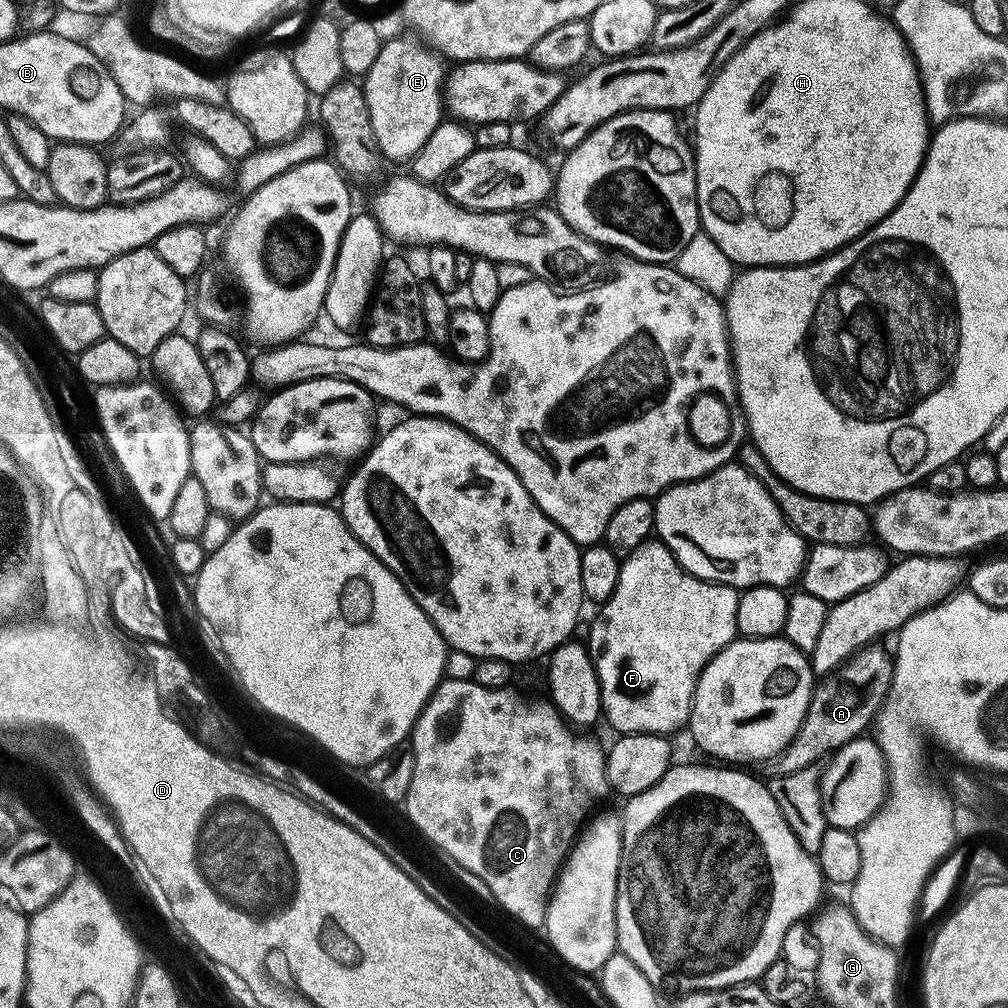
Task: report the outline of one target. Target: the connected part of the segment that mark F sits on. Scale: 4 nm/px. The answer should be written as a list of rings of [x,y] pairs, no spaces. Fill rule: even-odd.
[[[649,542],[634,550],[632,556],[627,557],[620,566],[620,581],[618,590],[603,605],[604,612],[604,649],[595,653],[596,673],[600,679],[600,689],[604,699],[604,716],[614,727],[617,733],[629,736],[663,736],[671,737],[671,732],[676,732],[680,727],[687,725],[692,718],[692,701],[696,698],[696,687],[700,681],[700,675],[708,669],[708,663],[724,648],[729,648],[737,639],[736,623],[738,622],[738,606],[741,593],[734,588],[726,588],[722,584],[708,584],[696,576],[685,572],[674,558],[674,554],[665,544]]]

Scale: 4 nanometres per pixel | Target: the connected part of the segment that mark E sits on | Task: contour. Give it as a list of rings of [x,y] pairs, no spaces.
[[[389,39],[382,54],[378,54],[378,62],[374,62],[374,70],[370,70],[362,84],[380,152],[385,161],[392,163],[393,160],[396,164],[402,163],[403,160],[404,163],[411,162],[422,150],[422,146],[430,142],[430,134],[434,134],[434,130],[438,130],[438,126],[446,120],[445,61],[431,47],[425,46],[419,39],[416,40]]]

